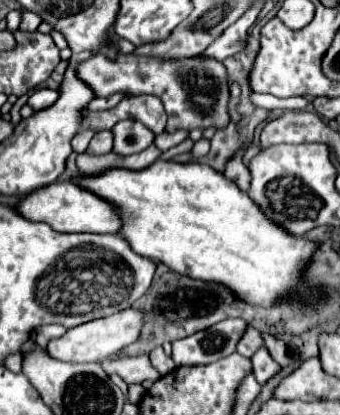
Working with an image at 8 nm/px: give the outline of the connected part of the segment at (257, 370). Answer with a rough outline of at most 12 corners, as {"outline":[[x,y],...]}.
{"outline":[[260,347],[252,357],[252,369],[262,385],[280,371],[266,347]]}

